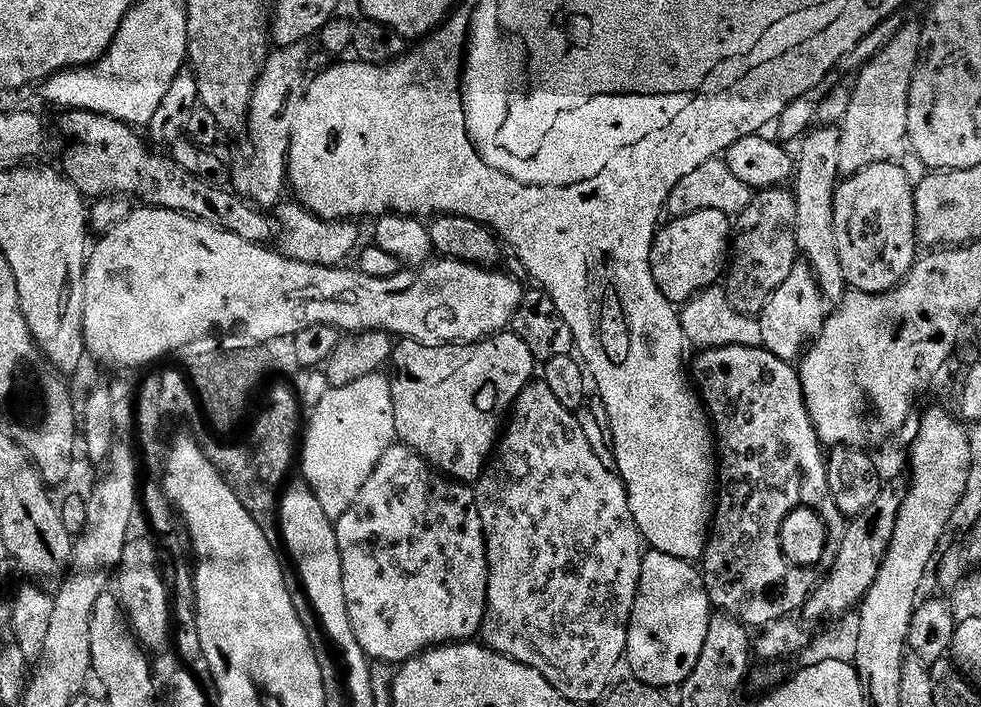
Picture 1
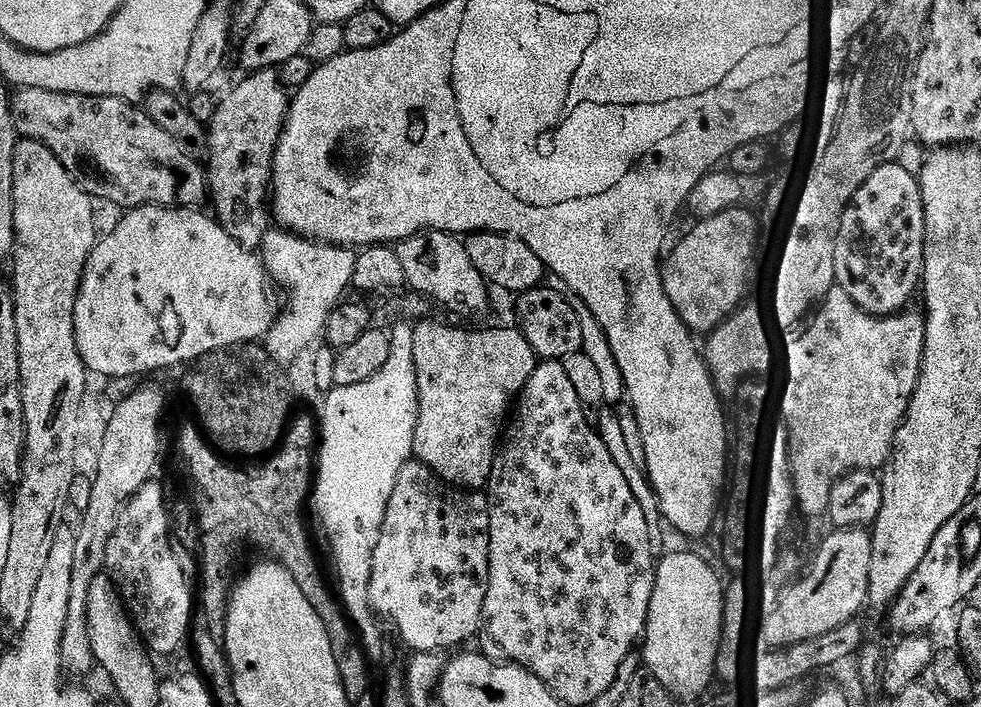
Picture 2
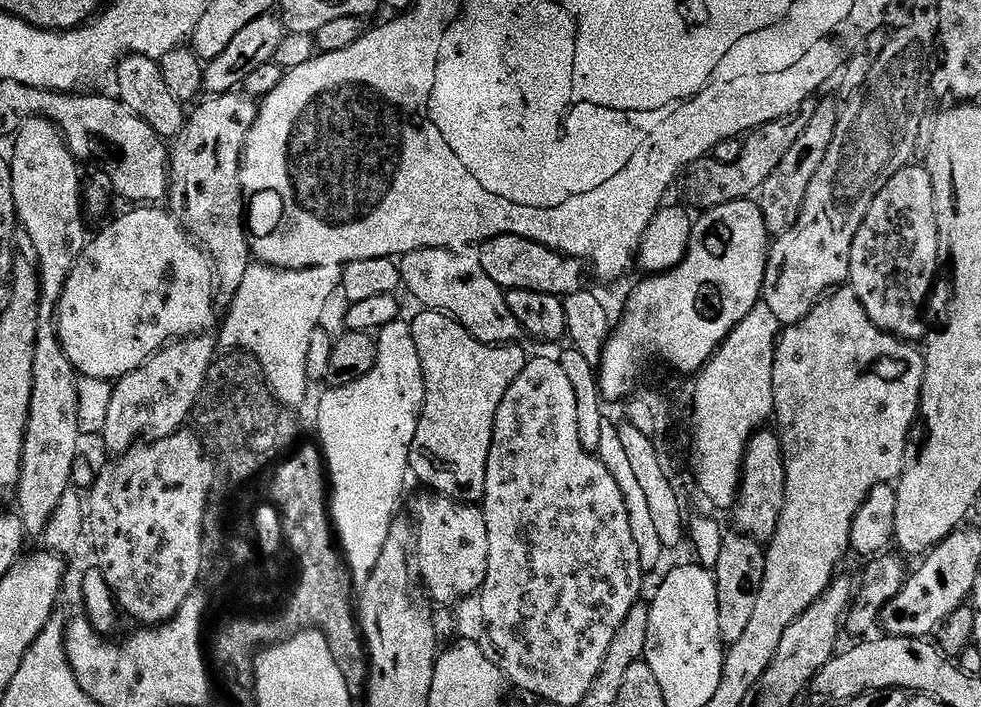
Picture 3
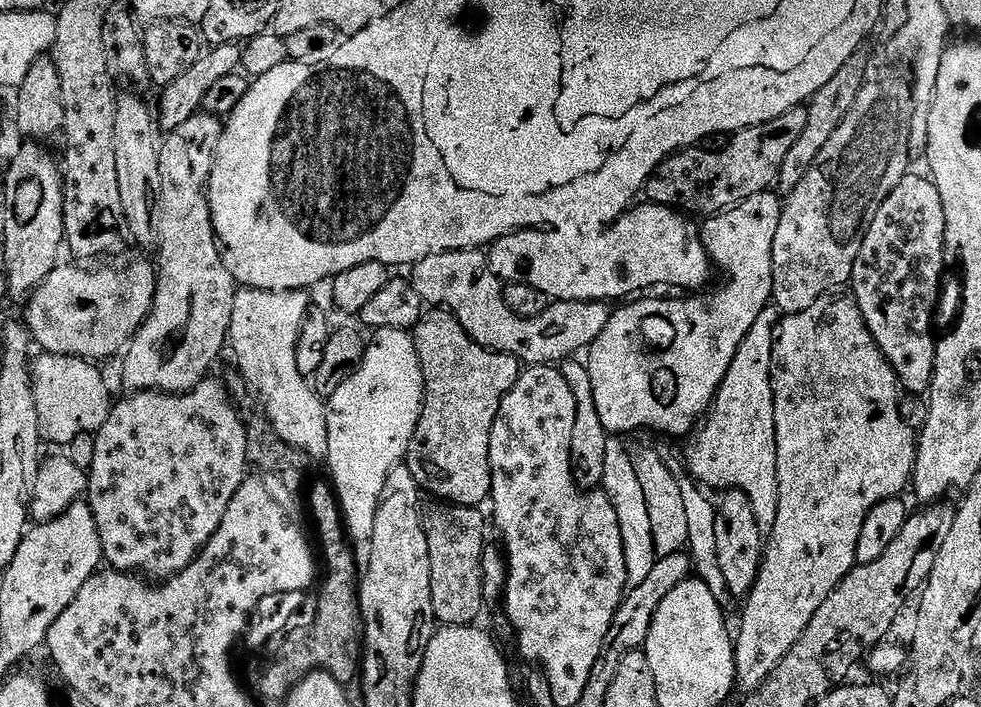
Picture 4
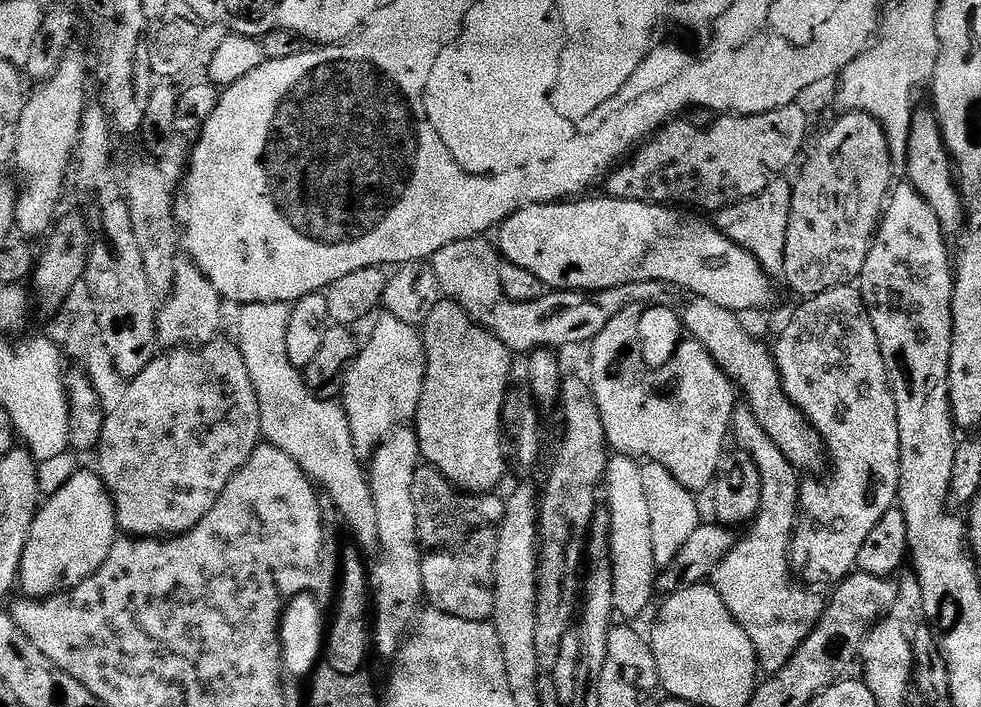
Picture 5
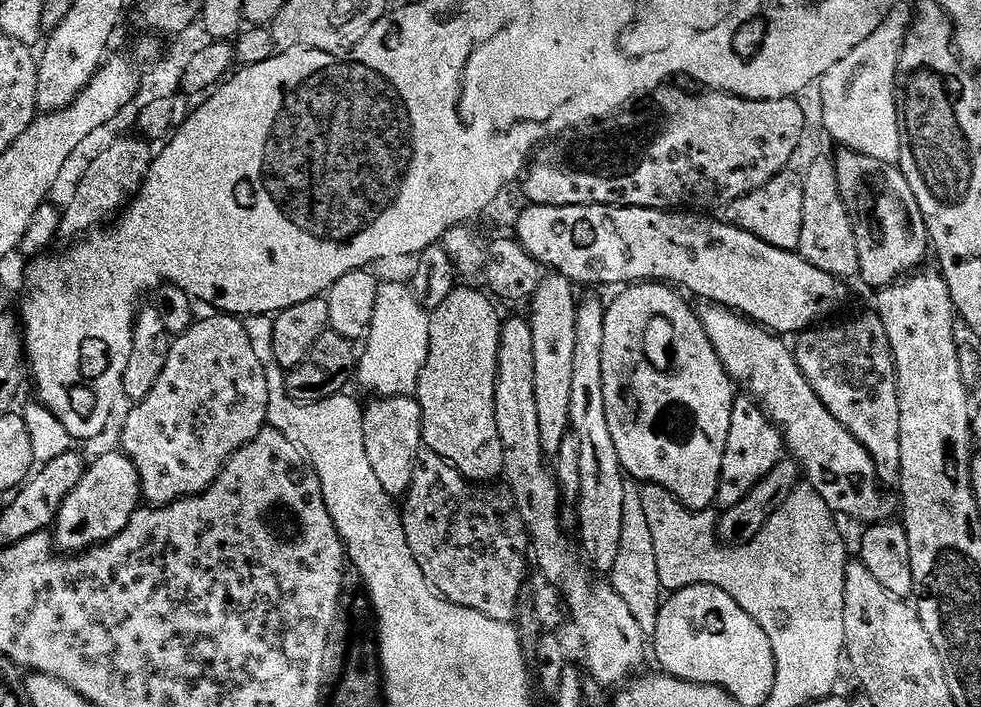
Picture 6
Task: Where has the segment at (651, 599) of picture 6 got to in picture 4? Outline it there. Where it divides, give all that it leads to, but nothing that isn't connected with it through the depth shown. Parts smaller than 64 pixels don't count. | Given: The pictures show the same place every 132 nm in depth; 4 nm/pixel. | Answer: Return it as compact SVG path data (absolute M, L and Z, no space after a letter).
M609 438L606 442L606 474L602 491L608 495L614 510L618 514L618 527L622 529L622 546L626 550L626 578L628 588L633 589L642 586L646 582L646 577L650 575L650 570L654 570L657 562L656 551L654 550L654 529L650 526L650 513L646 510L646 498L642 494L642 486L638 482L638 473L634 471L634 462L629 445L623 444L623 439Z

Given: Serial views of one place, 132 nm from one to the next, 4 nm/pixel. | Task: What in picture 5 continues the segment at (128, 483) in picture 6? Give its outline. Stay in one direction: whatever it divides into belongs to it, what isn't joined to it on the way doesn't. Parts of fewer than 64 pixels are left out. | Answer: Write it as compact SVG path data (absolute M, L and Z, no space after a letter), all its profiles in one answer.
M99 471L76 472L62 490L39 505L22 554L19 591L38 600L69 592L100 569L117 538L116 507Z

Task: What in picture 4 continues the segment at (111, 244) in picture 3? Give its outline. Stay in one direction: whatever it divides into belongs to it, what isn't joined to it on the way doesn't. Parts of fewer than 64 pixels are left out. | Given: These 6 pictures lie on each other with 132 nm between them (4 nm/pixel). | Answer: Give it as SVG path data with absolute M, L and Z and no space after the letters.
M132 260L121 268L115 268L112 262L104 262L101 268L96 266L81 266L79 263L61 263L48 275L41 284L32 291L23 305L23 323L28 325L35 347L47 355L66 354L81 356L84 360L101 362L107 356L123 353L132 342L132 337L144 324L150 314L152 303L156 298L156 275L158 268L148 260Z

